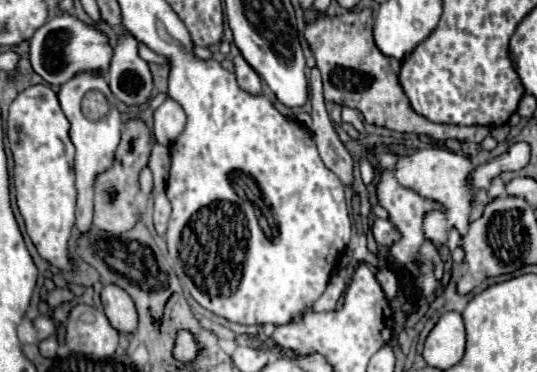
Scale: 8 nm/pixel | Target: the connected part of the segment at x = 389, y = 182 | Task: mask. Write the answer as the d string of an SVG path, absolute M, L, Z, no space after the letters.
M382 154L382 156L380 156L380 164L382 164L384 172L382 172L380 182L378 182L378 200L380 200L380 204L390 212L390 222L402 232L402 240L398 240L398 244L392 244L390 254L392 254L392 258L394 258L396 262L400 262L400 264L406 264L406 262L412 262L412 260L416 260L416 262L422 264L420 252L418 252L420 246L422 246L424 240L426 240L426 238L424 238L424 232L422 232L422 216L424 216L426 212L430 212L430 210L438 210L440 204L434 202L434 200L426 200L426 198L418 196L416 192L406 190L406 188L402 188L402 186L396 182L396 178L394 178L396 158L394 158L394 156Z

